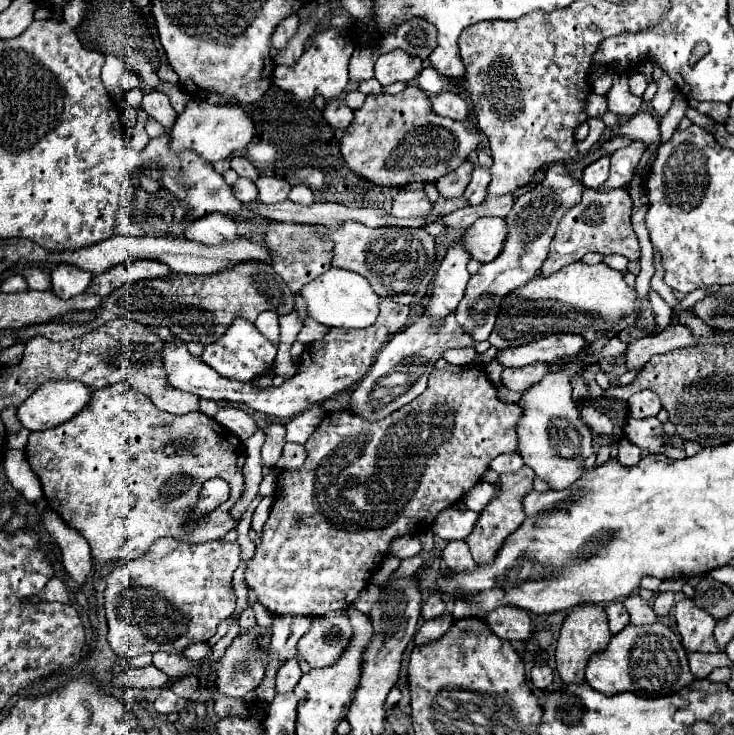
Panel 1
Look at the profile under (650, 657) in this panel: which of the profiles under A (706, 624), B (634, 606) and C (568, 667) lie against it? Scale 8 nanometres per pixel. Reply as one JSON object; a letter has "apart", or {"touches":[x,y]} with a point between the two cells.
{"A":{"touches":[682,643]},"B":{"touches":[642,624]},"C":{"touches":[592,655]}}

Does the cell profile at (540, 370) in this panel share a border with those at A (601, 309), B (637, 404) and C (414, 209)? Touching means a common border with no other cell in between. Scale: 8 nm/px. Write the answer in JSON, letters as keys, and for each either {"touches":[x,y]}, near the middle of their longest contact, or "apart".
{"A":"apart","B":"apart","C":"apart"}

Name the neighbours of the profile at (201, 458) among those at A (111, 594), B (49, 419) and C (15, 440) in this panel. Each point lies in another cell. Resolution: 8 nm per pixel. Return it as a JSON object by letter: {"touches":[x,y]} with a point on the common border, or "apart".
{"A":{"touches":[175,539]},"B":{"touches":[66,421]},"C":{"touches":[27,439]}}

